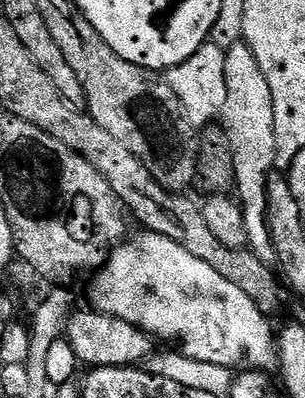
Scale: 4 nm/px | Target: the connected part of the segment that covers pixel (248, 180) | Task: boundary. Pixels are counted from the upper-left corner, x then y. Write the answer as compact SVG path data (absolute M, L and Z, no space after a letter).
M244 41L226 49L225 58L225 108L221 115L222 128L233 144L234 167L238 201L243 207L247 246L252 254L262 262L271 264L276 261L273 240L270 236L270 224L267 221L267 186L276 169L277 132L273 124L273 92L269 92L269 80L257 64L257 56Z

